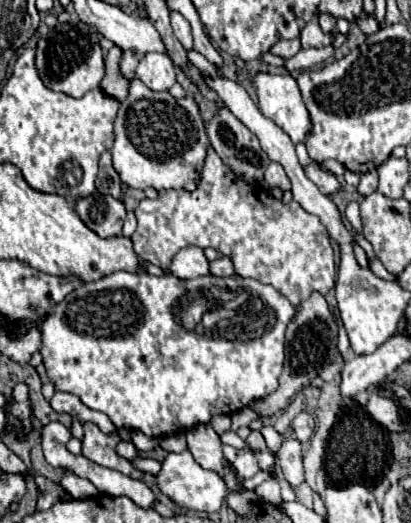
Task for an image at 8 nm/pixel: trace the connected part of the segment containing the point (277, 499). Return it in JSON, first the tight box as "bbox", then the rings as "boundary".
{"bbox":[255,474,281,506],"boundary":[[[271,474],[271,480],[267,480],[267,482],[263,482],[261,486],[257,486],[255,488],[255,494],[259,496],[259,500],[263,500],[263,502],[269,502],[269,504],[273,504],[273,506],[281,506],[281,492],[279,492],[279,482],[277,480],[273,480],[275,478],[275,474]]]}

